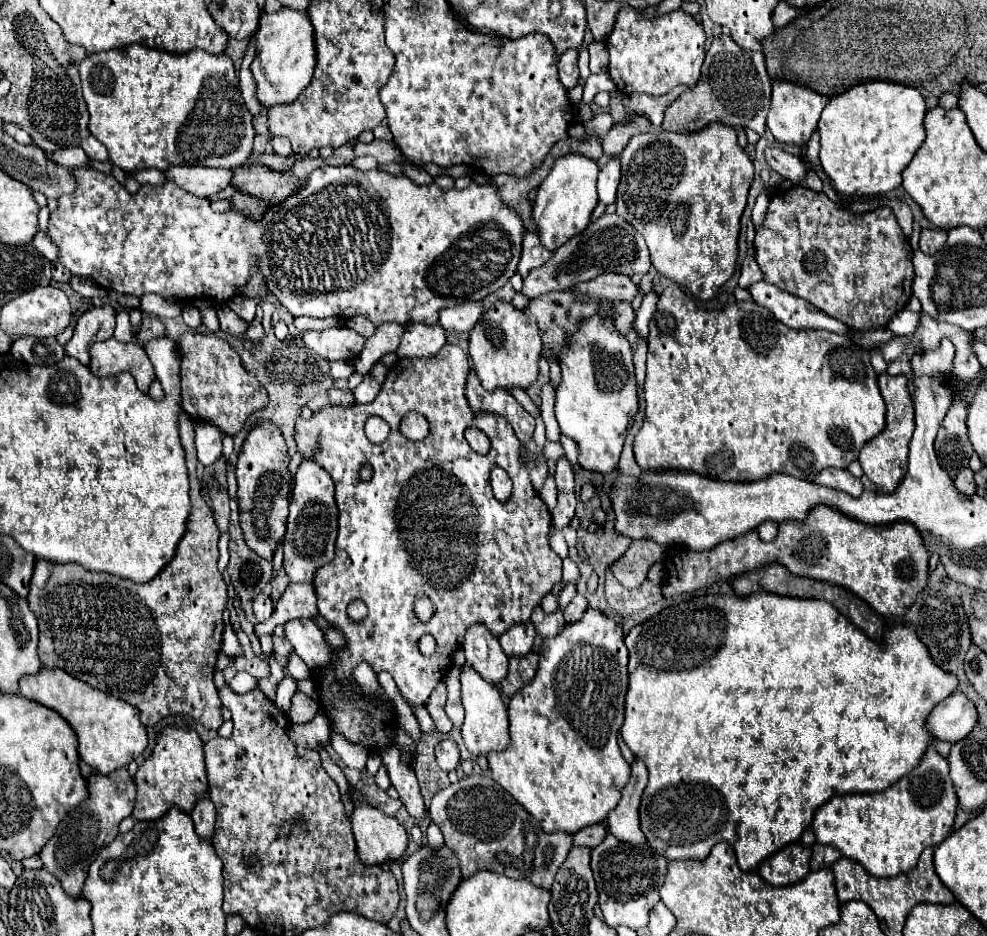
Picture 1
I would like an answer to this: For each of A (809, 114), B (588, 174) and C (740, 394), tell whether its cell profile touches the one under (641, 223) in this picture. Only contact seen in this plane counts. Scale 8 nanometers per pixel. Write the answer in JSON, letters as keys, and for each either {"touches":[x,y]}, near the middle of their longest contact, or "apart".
{"A":"apart","B":"apart","C":{"touches":[683,288]}}

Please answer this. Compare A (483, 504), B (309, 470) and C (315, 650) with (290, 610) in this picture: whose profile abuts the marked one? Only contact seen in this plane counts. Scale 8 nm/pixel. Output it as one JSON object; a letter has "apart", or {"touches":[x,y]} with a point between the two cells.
{"A":{"touches":[316,597]},"B":{"touches":[301,582]},"C":{"touches":[296,617]}}

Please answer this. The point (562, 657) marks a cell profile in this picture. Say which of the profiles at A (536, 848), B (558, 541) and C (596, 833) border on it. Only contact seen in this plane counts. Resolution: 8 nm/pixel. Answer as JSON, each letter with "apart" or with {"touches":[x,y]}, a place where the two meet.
{"A":{"touches":[527,810]},"B":"apart","C":{"touches":[587,826]}}

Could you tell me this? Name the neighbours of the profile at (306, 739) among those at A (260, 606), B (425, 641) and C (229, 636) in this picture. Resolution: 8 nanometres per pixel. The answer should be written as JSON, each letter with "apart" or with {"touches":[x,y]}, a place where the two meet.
{"A":"apart","B":"apart","C":"apart"}

